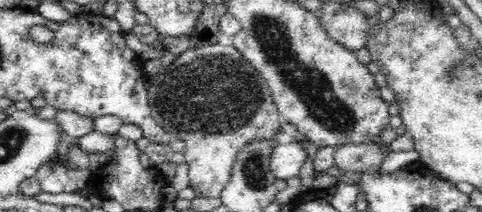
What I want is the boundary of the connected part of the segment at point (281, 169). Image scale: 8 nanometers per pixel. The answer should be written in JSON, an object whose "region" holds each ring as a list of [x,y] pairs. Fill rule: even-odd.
{"region":[[[287,143],[272,149],[270,166],[275,179],[291,179],[299,174],[307,159],[307,150],[300,143]]]}

